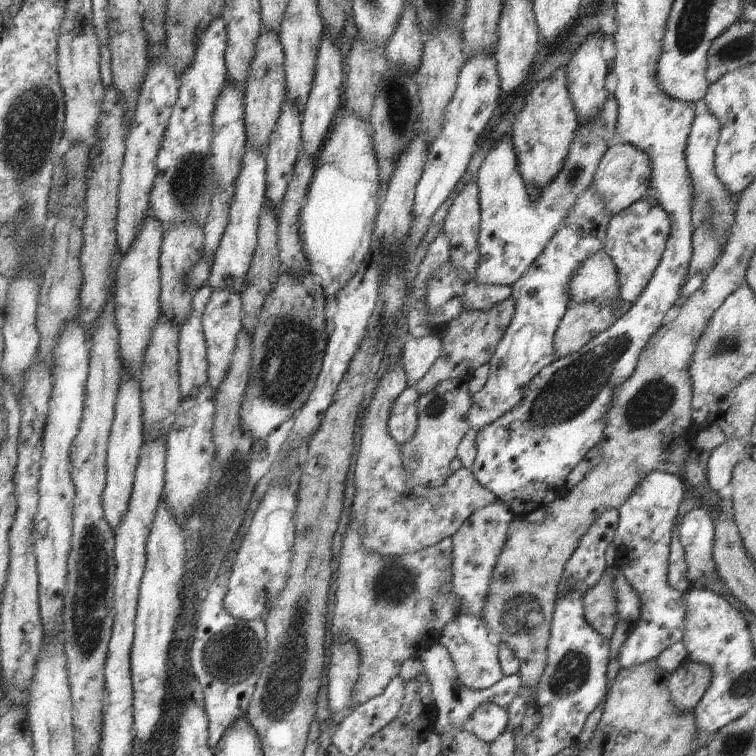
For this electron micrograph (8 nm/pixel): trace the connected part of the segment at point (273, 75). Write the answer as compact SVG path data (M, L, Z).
M262 29L258 40L258 54L252 63L250 78L246 84L244 107L246 108L246 131L248 142L257 150L267 150L271 135L278 128L278 120L282 116L287 96L286 53L280 35Z

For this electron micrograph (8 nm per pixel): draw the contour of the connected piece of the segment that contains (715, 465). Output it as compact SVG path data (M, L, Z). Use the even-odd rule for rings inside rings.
M725 439L707 457L705 478L713 490L721 490L730 482L732 468L743 457L749 457L744 449L745 439Z

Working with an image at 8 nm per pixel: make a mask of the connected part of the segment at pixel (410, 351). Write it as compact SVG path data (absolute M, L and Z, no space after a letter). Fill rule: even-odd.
M431 335L420 339L409 339L402 348L402 364L408 374L408 384L414 387L434 367L442 355L441 336Z

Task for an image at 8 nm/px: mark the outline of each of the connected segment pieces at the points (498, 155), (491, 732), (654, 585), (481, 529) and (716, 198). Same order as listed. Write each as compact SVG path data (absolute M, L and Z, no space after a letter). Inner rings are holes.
M611 96L604 101L593 121L581 121L566 166L553 183L540 190L537 200L527 194L526 180L519 172L518 155L514 151L514 144L511 144L511 137L503 136L501 142L497 142L496 147L483 159L477 174L482 208L479 235L482 260L478 264L476 278L482 285L511 287L543 254L571 207L580 199L581 193L593 185L595 171L603 153L619 142L615 130L617 110L617 102Z
M490 702L481 704L464 724L464 728L491 744L506 730L509 720L508 709Z
M650 472L616 511L618 530L613 546L616 555L613 566L621 571L634 589L641 604L641 616L633 623L619 648L619 665L624 669L656 659L670 644L684 636L684 594L667 582L668 548L677 507L687 486L677 475Z
M497 500L485 508L478 508L453 536L452 594L459 599L459 615L484 616L492 574L497 566L499 555L505 548L513 520L515 520L514 512L504 502Z
M702 100L694 101L694 119L690 126L684 148L684 161L690 176L694 197L691 199L690 221L695 228L699 223L709 223L716 235L721 235L725 244L730 226L734 221L736 209L735 196L731 196L726 188L717 180L713 172L714 148L719 136L720 122L715 120Z

